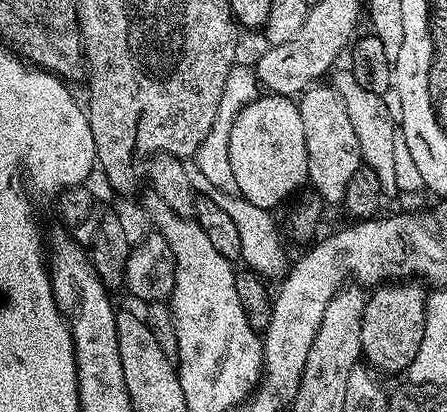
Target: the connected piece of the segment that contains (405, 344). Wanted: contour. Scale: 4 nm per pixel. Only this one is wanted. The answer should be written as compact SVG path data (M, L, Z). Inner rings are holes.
M392 281L376 286L367 295L367 304L361 321L361 352L366 366L376 372L406 372L407 366L417 357L421 340L425 338L425 309L428 292L419 281Z

